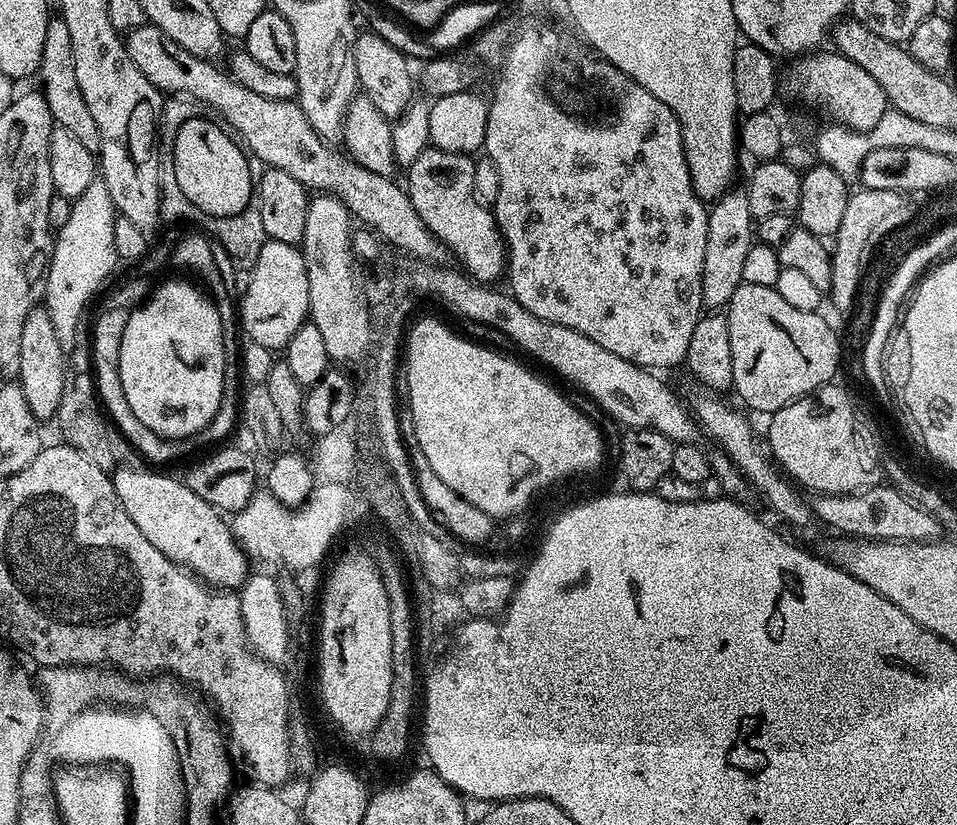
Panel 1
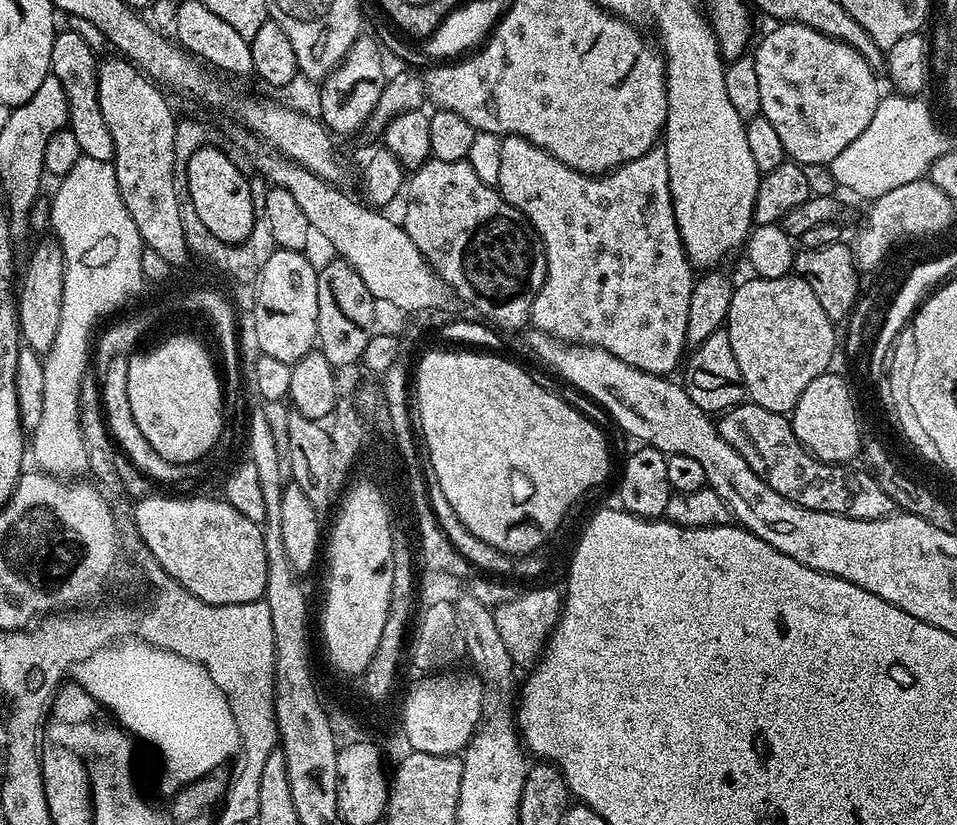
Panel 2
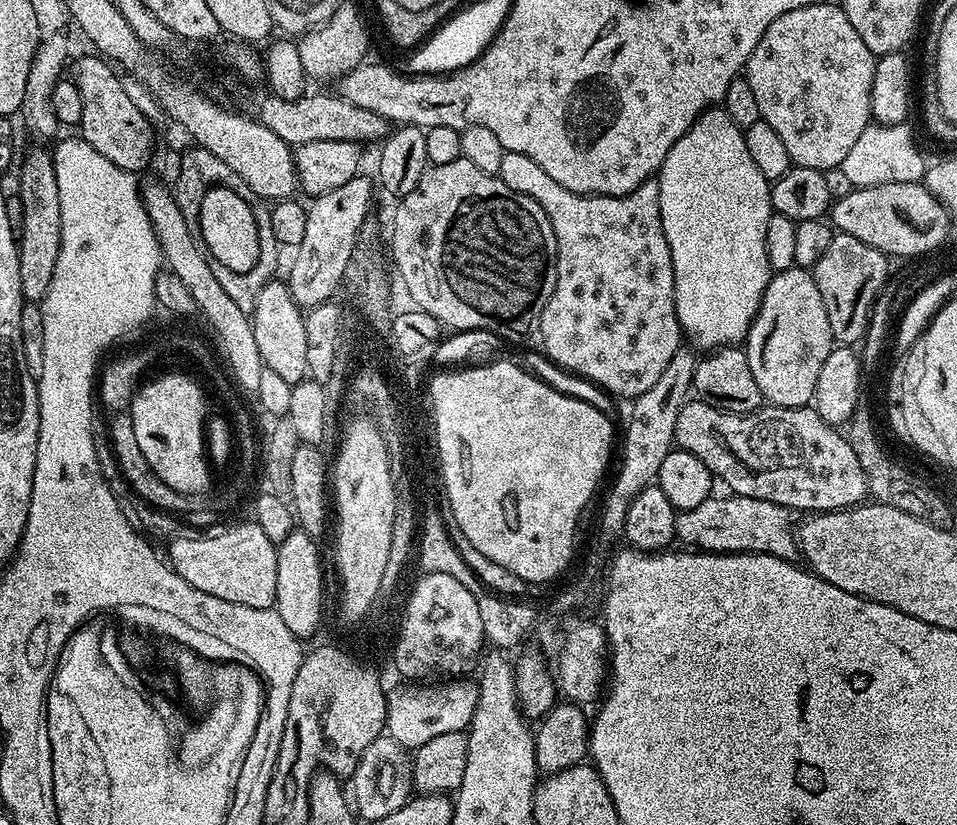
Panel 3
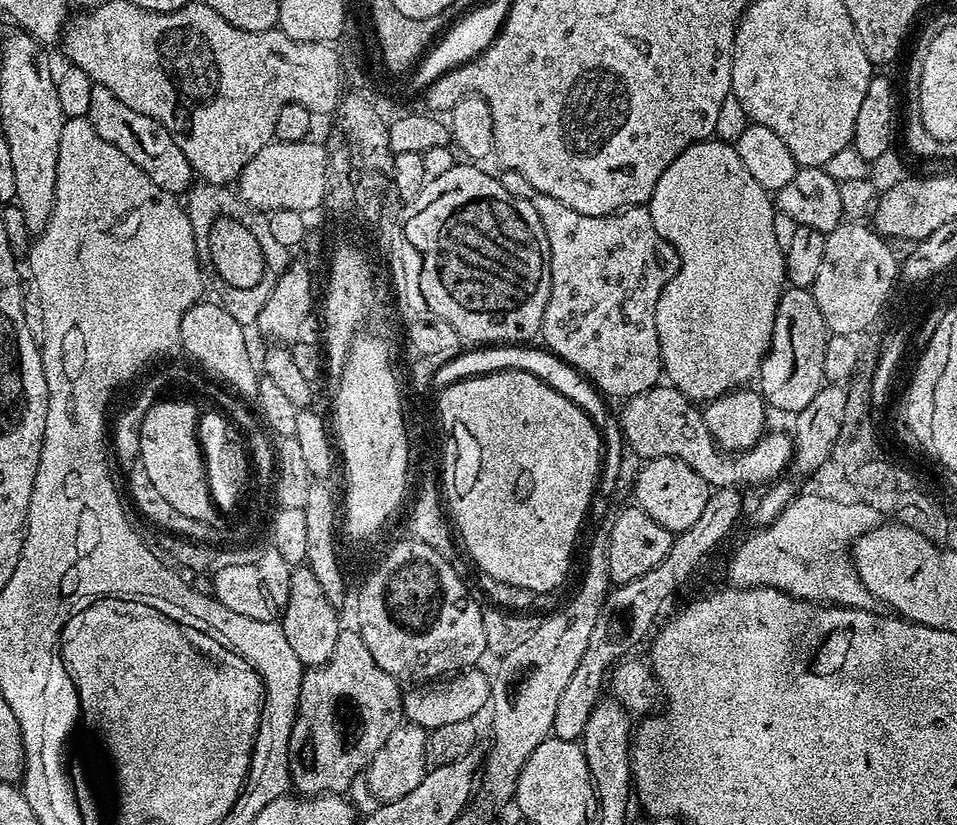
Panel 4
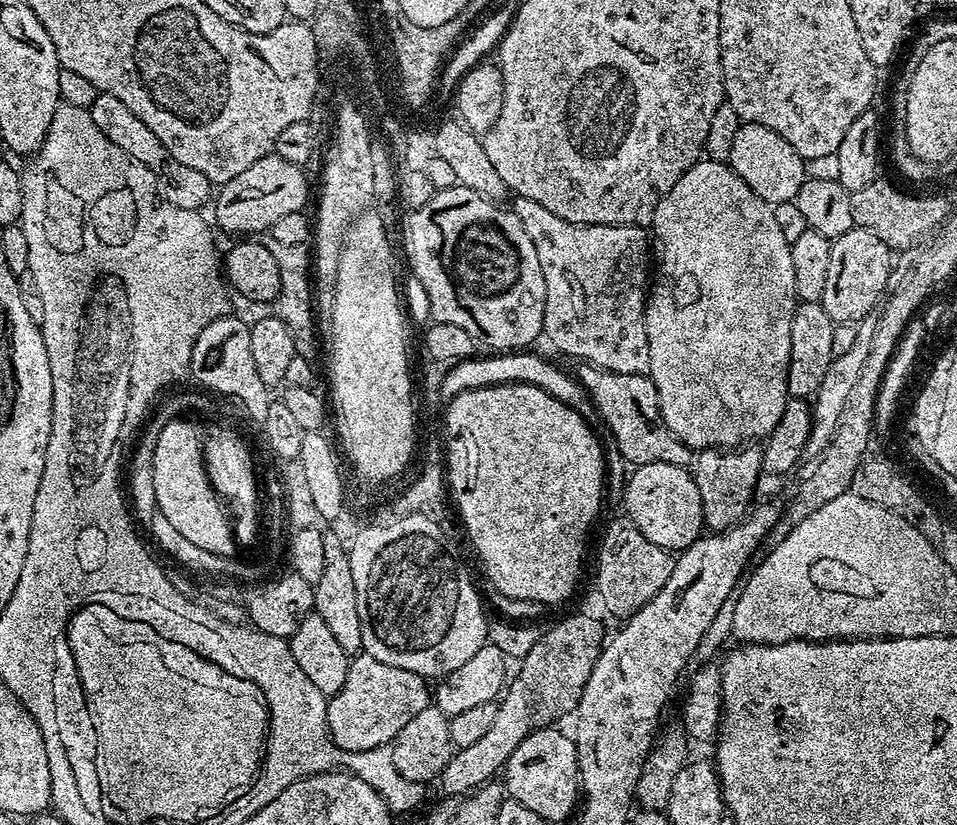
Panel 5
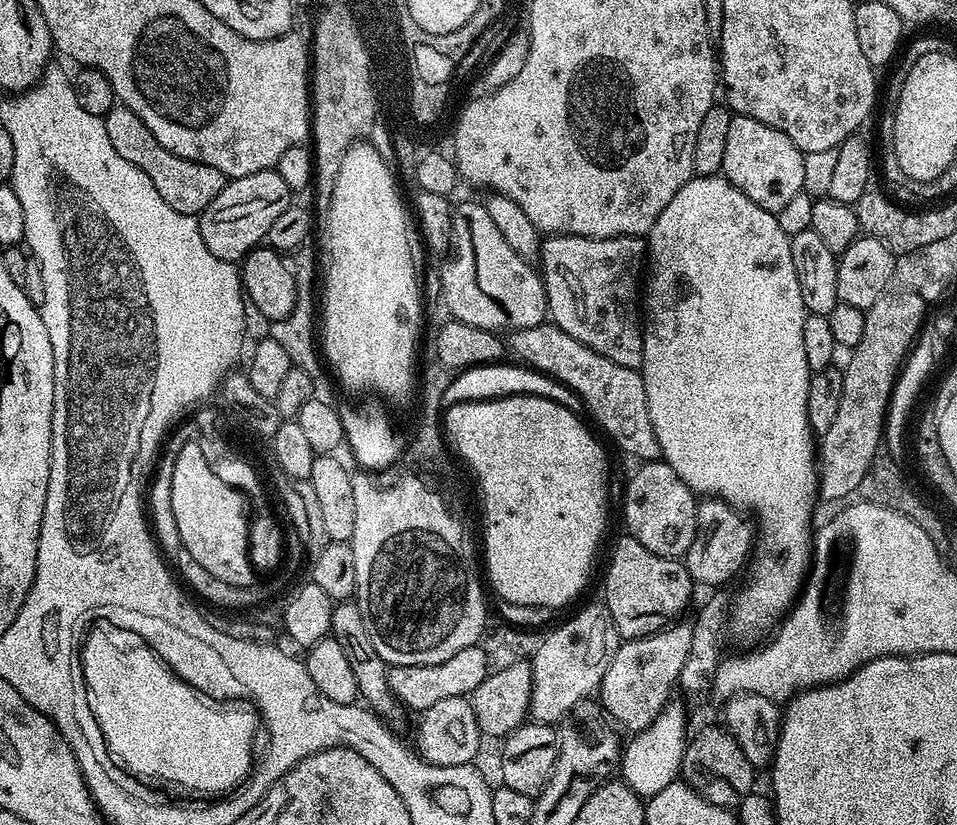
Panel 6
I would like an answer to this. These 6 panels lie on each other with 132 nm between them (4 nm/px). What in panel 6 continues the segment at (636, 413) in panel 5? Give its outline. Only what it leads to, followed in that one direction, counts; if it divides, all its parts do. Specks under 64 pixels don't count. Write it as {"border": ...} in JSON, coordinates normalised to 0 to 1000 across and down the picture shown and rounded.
{"border":[[[576,390],[530,404],[529,422],[540,432],[536,433],[544,442],[576,456],[602,476],[610,486],[613,503],[619,503],[627,513],[628,521],[654,552],[661,553],[665,560],[691,556],[688,531],[683,526],[683,516],[679,516],[673,457],[666,447],[637,439],[637,434],[617,424],[617,419],[608,419],[604,410],[596,410],[591,400]]]}

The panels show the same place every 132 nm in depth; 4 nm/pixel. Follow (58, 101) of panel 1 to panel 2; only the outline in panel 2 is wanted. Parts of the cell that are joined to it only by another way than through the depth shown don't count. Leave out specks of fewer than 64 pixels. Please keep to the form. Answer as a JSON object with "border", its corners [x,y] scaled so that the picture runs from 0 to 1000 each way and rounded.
{"border":[[[60,38],[56,46],[56,61],[52,61],[54,76],[53,91],[65,99],[65,109],[69,109],[71,125],[71,154],[74,155],[77,167],[82,167],[85,185],[94,192],[116,195],[117,168],[115,158],[102,128],[102,104],[100,103],[100,81],[102,68],[96,64],[92,48],[79,39]]]}

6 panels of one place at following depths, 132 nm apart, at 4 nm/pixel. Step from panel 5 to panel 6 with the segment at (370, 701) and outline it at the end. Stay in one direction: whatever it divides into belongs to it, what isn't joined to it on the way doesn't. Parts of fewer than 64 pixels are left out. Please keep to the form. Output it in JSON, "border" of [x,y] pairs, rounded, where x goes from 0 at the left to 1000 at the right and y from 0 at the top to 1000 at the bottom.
{"border":[[[498,783],[481,788],[479,793],[474,793],[474,798],[466,798],[466,802],[457,805],[406,808],[405,830],[411,845],[423,859],[432,858],[432,864],[435,865],[443,863],[449,856],[455,856],[465,846],[488,845],[509,822],[512,813],[510,795],[504,787],[505,784]]]}

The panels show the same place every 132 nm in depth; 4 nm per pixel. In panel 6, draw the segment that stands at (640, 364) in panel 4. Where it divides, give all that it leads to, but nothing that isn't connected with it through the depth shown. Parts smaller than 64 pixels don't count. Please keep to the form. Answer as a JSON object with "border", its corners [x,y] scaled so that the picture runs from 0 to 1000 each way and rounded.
{"border":[[[574,285],[564,297],[562,328],[573,362],[573,383],[596,410],[617,419],[646,444],[669,446],[673,433],[671,331],[675,296],[668,286],[617,288]]]}

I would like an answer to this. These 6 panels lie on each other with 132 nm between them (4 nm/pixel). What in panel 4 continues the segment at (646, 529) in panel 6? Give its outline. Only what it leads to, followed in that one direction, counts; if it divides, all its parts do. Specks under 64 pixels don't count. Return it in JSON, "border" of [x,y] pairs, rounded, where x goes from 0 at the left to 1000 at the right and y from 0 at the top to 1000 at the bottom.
{"border":[[[688,555],[678,558],[672,564],[673,568],[665,577],[665,606],[664,610],[688,638],[696,638],[703,647],[713,642],[721,642],[725,633],[729,633],[730,625],[740,607],[742,588],[736,583],[734,575],[725,575],[717,560],[704,555]]]}

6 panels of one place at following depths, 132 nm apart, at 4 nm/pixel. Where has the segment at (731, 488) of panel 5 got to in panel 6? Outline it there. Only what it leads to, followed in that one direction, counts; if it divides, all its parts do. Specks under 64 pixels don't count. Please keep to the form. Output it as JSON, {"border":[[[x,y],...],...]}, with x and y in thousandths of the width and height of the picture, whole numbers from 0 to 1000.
{"border":[[[736,604],[727,612],[727,646],[725,647],[725,657],[721,657],[718,669],[715,670],[713,678],[721,701],[728,709],[737,708],[740,715],[748,715],[760,703],[765,703],[773,693],[773,687],[781,685],[784,679],[784,670],[788,664],[788,635],[785,629],[774,617],[766,616],[764,611],[760,611],[758,606],[751,604]]]}

